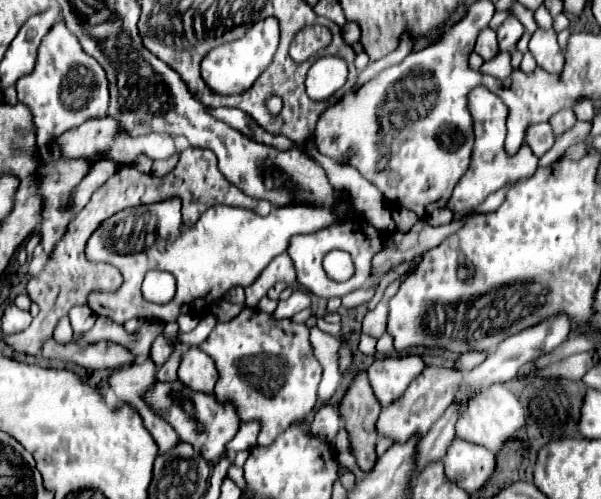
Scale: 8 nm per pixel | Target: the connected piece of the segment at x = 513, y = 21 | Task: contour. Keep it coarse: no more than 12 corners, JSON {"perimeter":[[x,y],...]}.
{"perimeter":[[510,16],[498,28],[498,48],[514,50],[524,34],[518,18]]}

